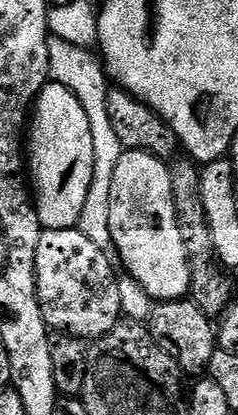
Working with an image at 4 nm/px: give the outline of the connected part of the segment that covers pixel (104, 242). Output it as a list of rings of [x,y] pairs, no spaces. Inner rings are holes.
[[[51,35],[49,40],[49,79],[60,83],[62,86],[70,89],[76,98],[81,102],[86,117],[91,120],[90,132],[94,137],[95,148],[93,157],[95,166],[92,168],[91,188],[88,190],[88,198],[84,204],[84,212],[80,212],[80,220],[77,224],[77,230],[84,232],[96,248],[106,250],[111,245],[110,241],[110,213],[112,212],[112,175],[116,172],[116,164],[120,164],[120,156],[124,153],[121,147],[120,136],[112,130],[112,120],[109,119],[109,113],[103,109],[100,114],[100,123],[94,120],[96,112],[94,102],[90,98],[105,100],[110,95],[110,78],[105,71],[105,65],[102,60],[88,48],[76,46],[58,36]]]

